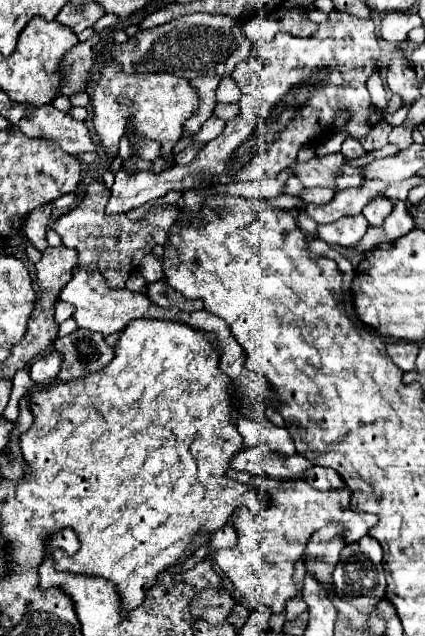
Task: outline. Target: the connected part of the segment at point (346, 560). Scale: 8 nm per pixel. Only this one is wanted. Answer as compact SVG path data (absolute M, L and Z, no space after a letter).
M363 537L357 543L345 545L341 551L339 563L335 565L335 571L333 571L335 591L337 591L337 595L341 595L341 599L345 603L351 603L359 613L371 613L373 607L377 605L377 601L385 595L387 583L385 583L381 559L383 559L381 545L373 537Z

